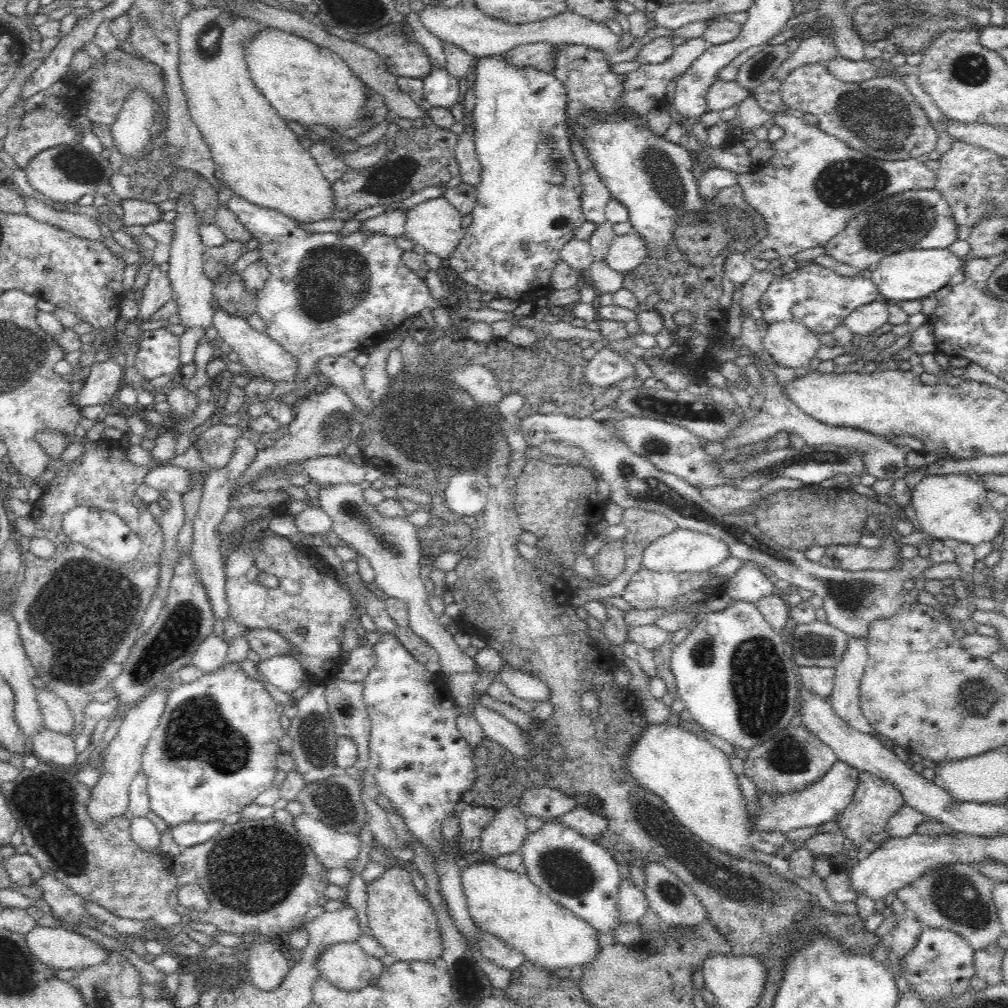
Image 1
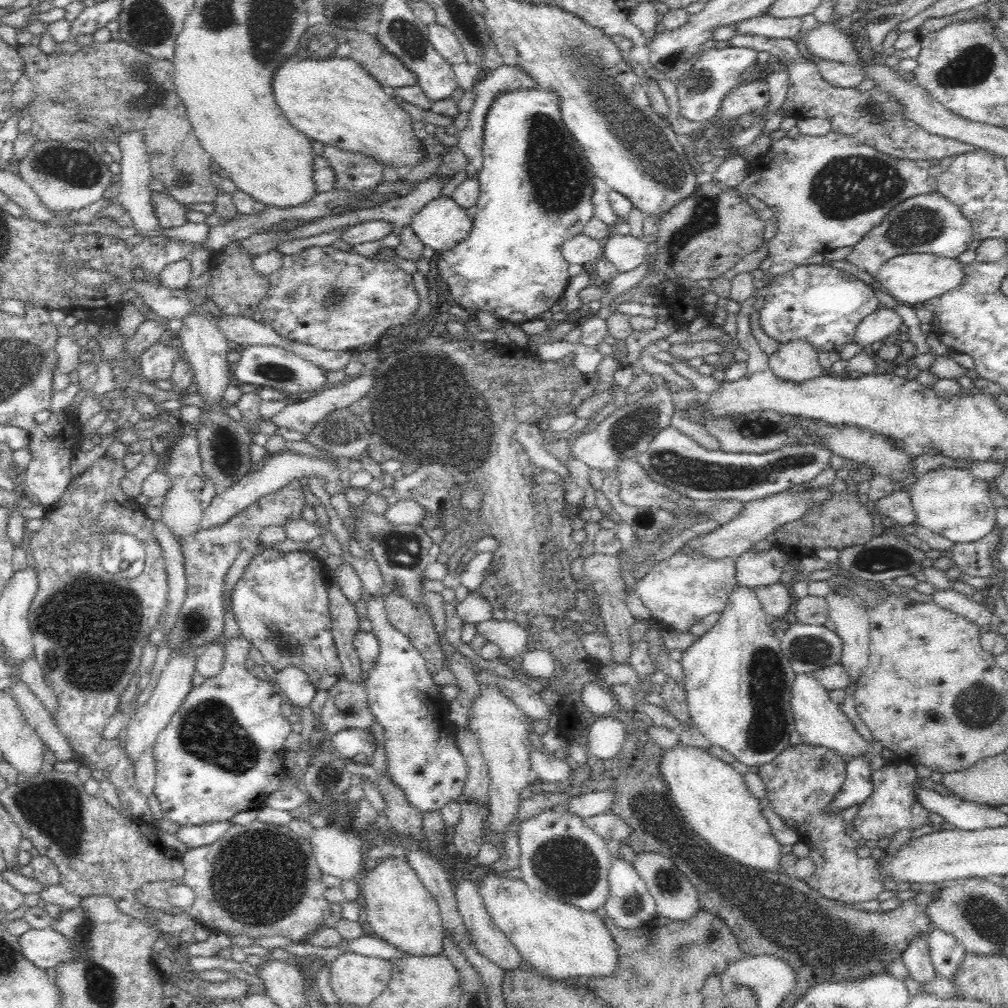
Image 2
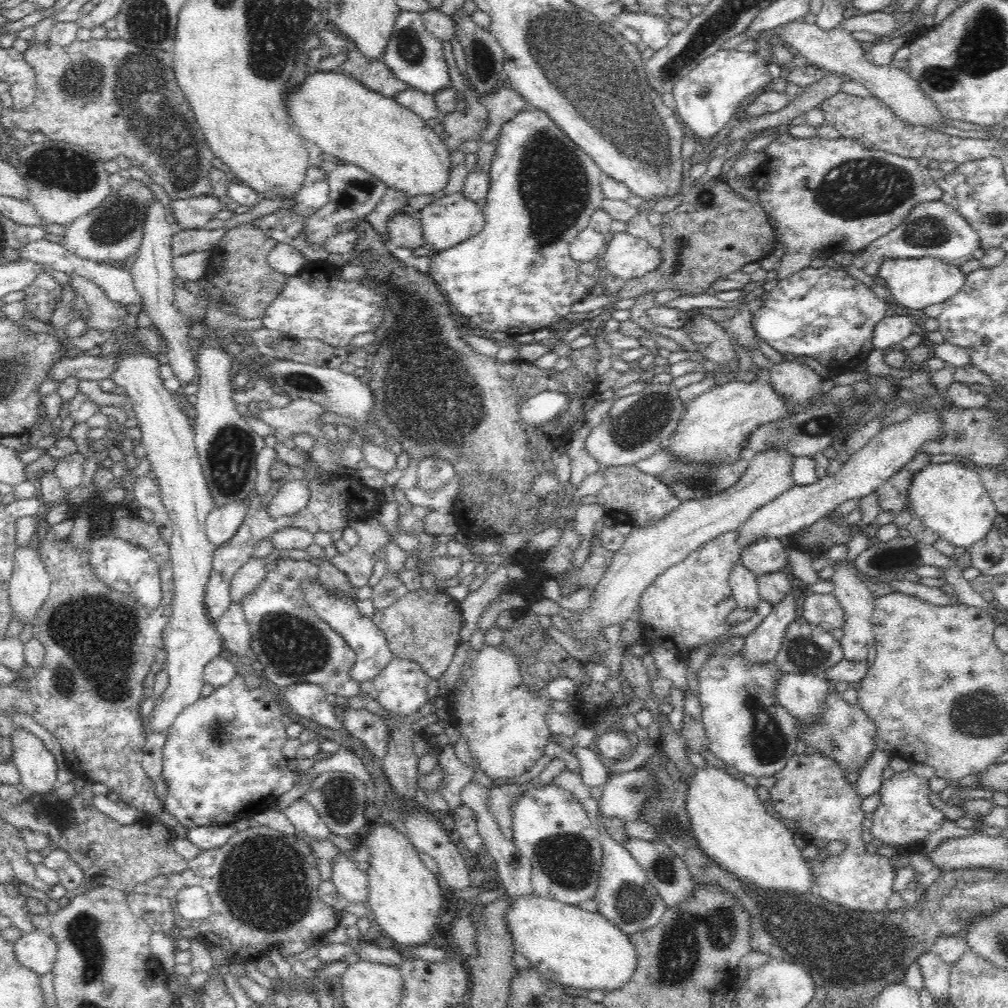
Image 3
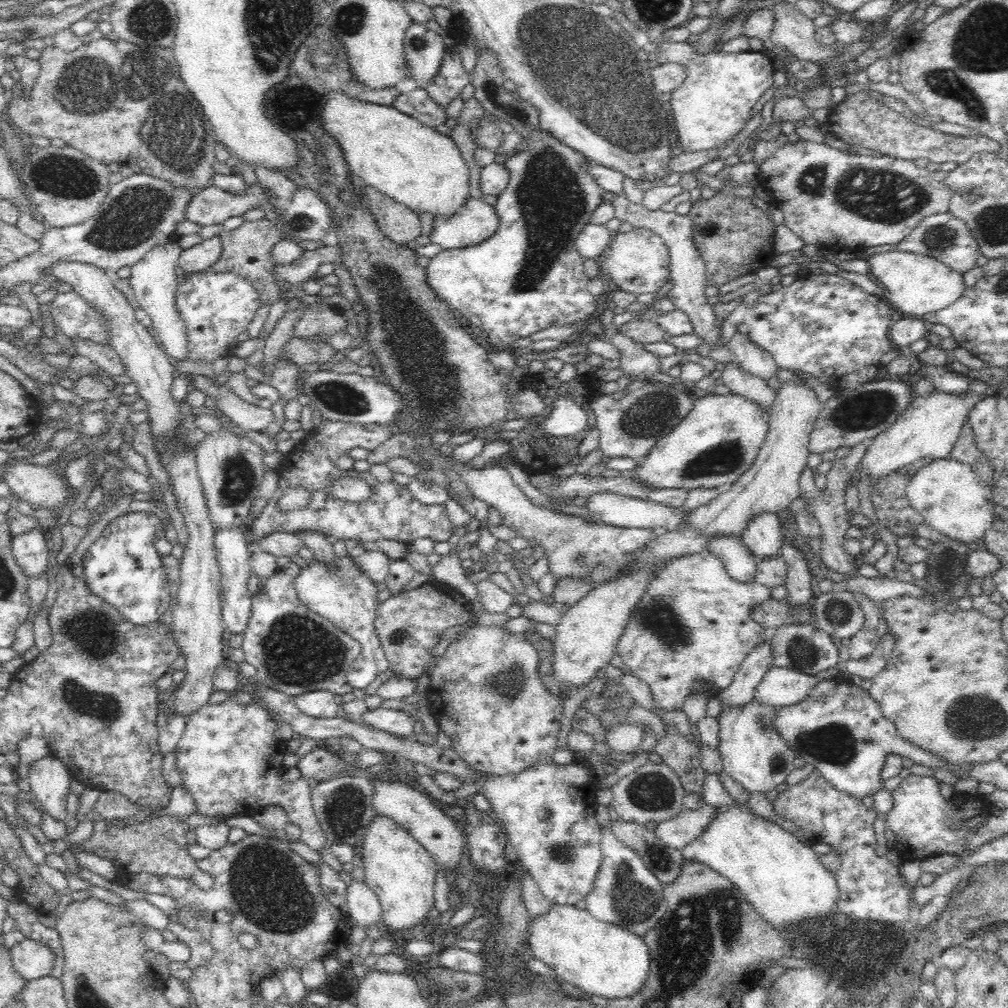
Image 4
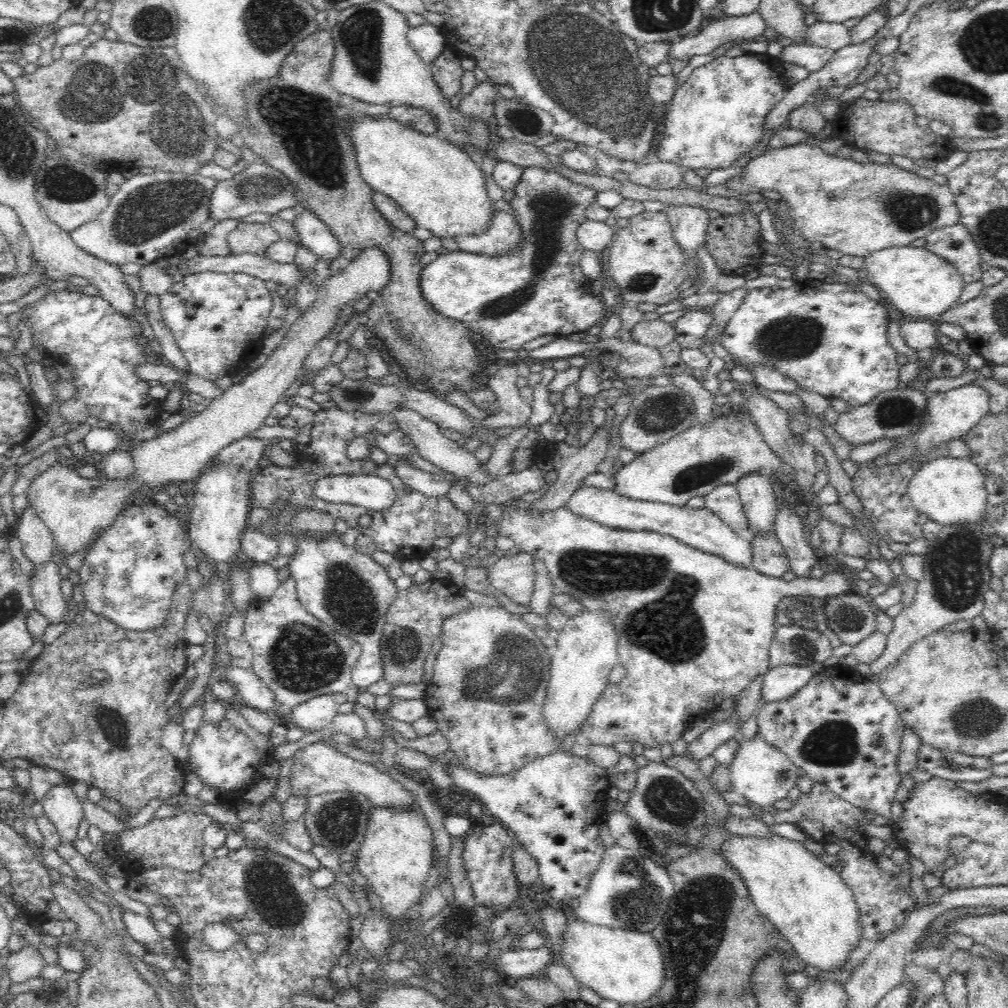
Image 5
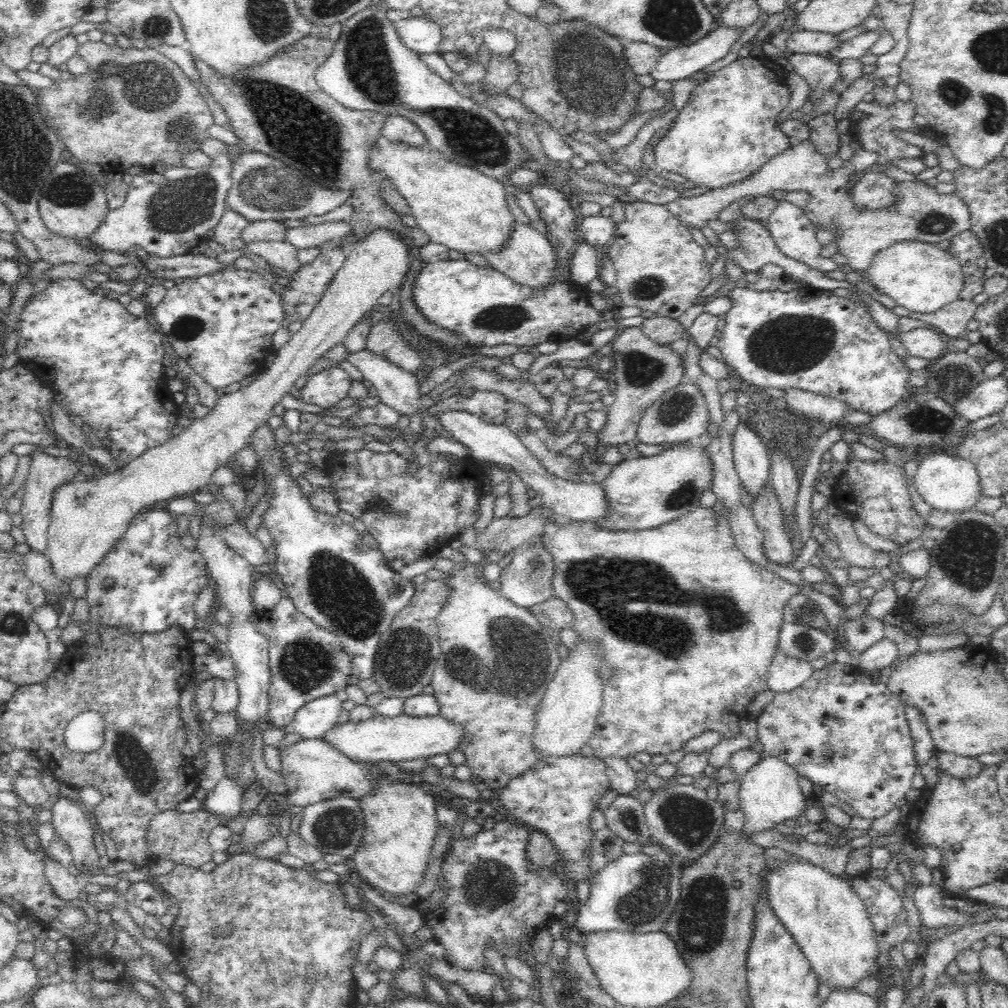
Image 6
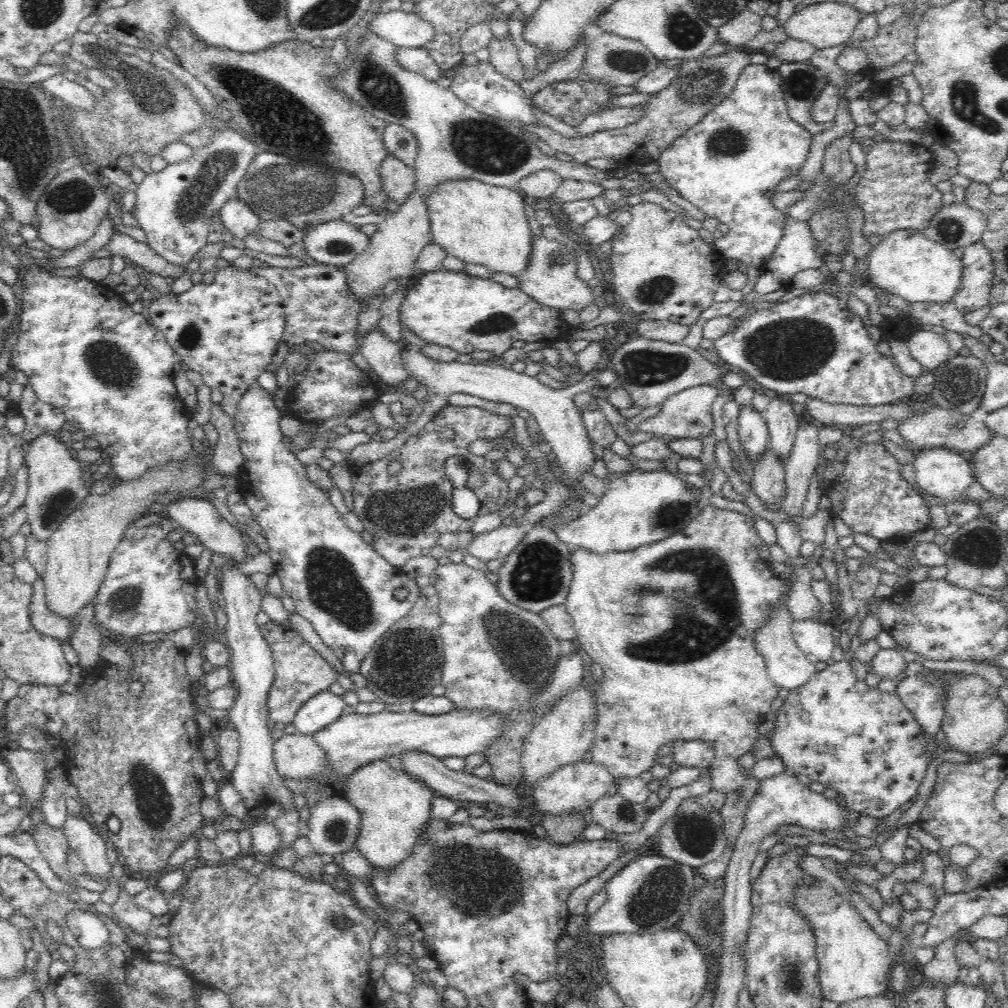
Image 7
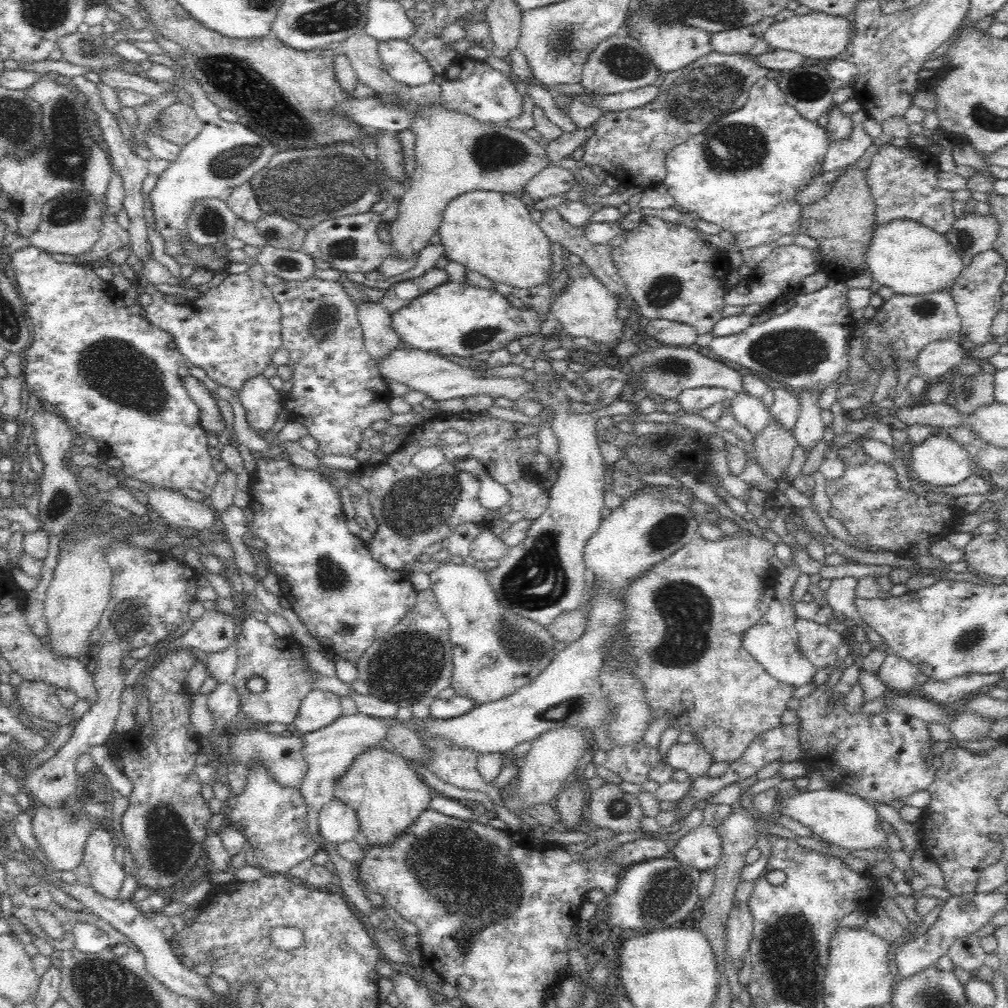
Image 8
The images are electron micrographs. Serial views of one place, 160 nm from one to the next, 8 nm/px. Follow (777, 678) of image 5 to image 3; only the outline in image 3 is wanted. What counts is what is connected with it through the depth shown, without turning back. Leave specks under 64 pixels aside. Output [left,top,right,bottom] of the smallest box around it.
[776,673,829,722]

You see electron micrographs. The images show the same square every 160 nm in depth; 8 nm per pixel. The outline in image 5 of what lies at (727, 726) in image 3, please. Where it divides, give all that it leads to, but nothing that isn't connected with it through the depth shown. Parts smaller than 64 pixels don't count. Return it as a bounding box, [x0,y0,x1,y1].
[731,734,798,808]

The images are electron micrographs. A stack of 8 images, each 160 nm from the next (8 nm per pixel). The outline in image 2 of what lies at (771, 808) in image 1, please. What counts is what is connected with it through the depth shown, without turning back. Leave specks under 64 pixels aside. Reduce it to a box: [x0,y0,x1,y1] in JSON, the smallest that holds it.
[831,757,873,808]

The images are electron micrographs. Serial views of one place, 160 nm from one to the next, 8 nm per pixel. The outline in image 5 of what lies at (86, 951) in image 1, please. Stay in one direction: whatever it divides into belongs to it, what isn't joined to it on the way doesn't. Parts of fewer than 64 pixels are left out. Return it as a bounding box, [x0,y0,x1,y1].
[3,945,45,986]

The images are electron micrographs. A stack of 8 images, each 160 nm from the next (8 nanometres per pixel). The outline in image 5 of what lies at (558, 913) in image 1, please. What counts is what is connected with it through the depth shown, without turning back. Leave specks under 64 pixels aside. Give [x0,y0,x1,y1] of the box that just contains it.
[558,913,666,1006]

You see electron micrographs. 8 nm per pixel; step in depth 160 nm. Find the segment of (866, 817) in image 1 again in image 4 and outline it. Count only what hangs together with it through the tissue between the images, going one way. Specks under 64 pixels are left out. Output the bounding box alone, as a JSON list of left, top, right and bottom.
[886,775,991,862]

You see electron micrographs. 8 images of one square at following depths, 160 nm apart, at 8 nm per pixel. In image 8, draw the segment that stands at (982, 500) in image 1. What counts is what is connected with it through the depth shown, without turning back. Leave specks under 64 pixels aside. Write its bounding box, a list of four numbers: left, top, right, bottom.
[910,434,974,487]

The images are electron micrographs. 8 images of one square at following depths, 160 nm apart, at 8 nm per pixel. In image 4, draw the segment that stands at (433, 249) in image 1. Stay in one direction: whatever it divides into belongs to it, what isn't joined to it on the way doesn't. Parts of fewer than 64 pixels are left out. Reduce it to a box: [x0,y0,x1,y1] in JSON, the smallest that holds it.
[430,198,499,250]

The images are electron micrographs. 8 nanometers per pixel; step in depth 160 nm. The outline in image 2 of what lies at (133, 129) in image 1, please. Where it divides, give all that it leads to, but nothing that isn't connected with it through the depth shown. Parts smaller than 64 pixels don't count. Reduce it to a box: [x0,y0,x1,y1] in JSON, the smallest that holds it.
[116,132,165,239]

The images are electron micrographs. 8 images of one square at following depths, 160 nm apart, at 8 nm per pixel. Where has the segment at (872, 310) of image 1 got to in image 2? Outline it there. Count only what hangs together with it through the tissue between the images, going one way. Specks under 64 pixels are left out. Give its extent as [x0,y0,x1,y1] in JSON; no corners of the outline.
[855,306,904,351]

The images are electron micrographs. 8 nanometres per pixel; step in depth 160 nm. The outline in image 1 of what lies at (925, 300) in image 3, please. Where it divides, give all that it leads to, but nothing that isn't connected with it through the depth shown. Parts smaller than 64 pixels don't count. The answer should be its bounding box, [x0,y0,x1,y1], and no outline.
[872,249,964,303]

